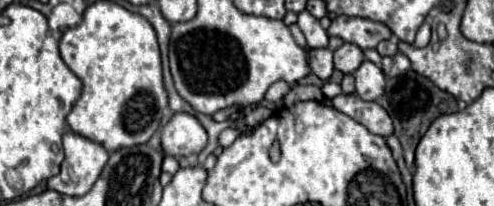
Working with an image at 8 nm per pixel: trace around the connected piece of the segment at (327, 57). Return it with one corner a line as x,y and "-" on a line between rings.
309,48
309,56
311,56
311,72
315,76
319,76
321,80
327,80
333,72
333,54
327,48

